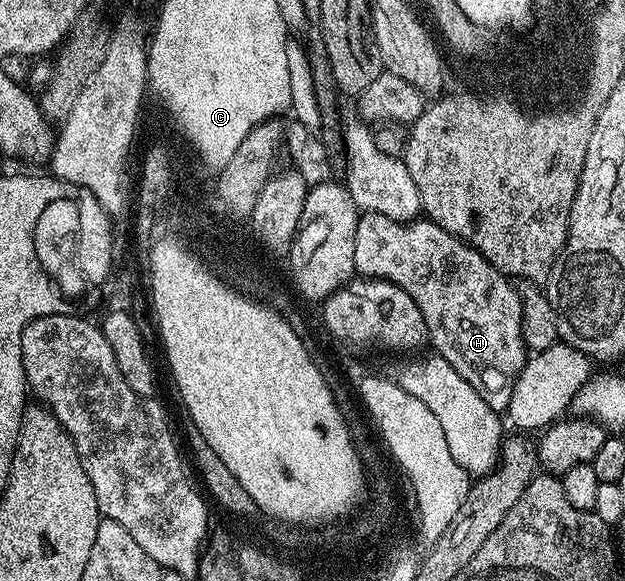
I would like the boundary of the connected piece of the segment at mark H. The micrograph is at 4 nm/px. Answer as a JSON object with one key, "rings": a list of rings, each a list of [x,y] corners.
{"rings":[[[368,212],[362,213],[358,217],[355,228],[355,271],[362,278],[382,278],[399,288],[403,288],[403,292],[407,292],[407,296],[411,296],[411,300],[415,300],[415,304],[419,304],[419,312],[423,312],[423,320],[429,329],[428,341],[431,346],[433,342],[432,349],[440,354],[443,360],[447,360],[447,364],[451,364],[451,368],[455,368],[455,372],[459,372],[459,376],[463,376],[463,380],[467,380],[478,390],[483,396],[483,400],[487,400],[491,409],[498,412],[508,411],[509,389],[518,372],[525,367],[527,347],[521,335],[521,295],[518,287],[506,275],[499,273],[475,248],[471,248],[463,240],[451,236],[451,232],[439,228],[439,224],[428,220],[396,222],[382,214],[370,214]]]}

